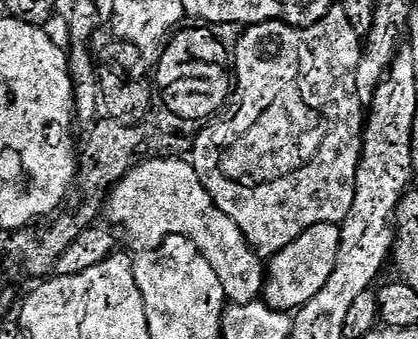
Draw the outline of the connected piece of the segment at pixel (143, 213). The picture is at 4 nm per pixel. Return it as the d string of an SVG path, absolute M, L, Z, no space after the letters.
M150 156L145 160L129 167L119 177L118 181L109 187L108 197L104 203L104 218L114 226L119 226L134 242L139 242L142 248L153 248L159 245L163 239L175 234L184 236L212 264L212 272L220 280L220 284L226 293L226 302L233 305L248 305L255 301L264 290L264 266L258 263L259 255L253 246L247 242L246 237L220 212L220 208L212 200L210 193L200 184L200 178L196 176L191 163L186 162L182 156Z

